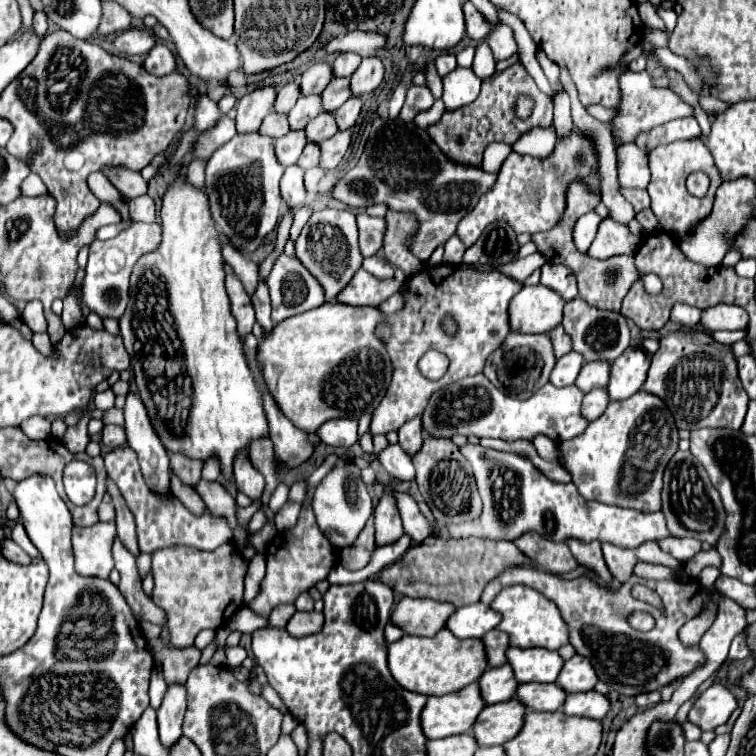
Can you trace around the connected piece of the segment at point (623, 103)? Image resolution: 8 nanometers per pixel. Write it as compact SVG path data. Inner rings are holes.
M624 71L620 75L620 103L616 107L616 117L610 121L612 133L622 139L622 143L632 143L632 139L636 139L640 133L668 123L672 119L680 119L680 117L694 117L694 107L688 105L686 101L682 101L676 93L672 93L670 89L658 89L650 83L650 75L646 71L634 73L634 71Z

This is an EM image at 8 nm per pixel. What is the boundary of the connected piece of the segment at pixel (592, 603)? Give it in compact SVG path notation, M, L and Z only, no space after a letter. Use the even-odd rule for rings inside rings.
M514 567L504 571L504 575L496 577L496 581L484 589L480 601L490 605L492 599L504 587L518 585L518 583L540 591L542 595L546 595L556 603L564 623L568 625L570 645L576 649L578 655L586 657L592 663L598 679L604 681L610 689L618 691L620 695L636 697L638 693L660 691L662 687L674 681L686 679L694 669L706 663L706 657L698 645L684 647L682 641L678 639L680 627L690 619L694 619L696 615L700 615L700 611L704 609L704 591L698 579L650 581L650 579L632 575L618 591L610 591L610 589L602 589L598 583L594 583L588 577L564 581L542 569ZM634 583L644 583L646 587L652 587L660 595L662 607L652 607L642 601L636 601L630 595L630 589ZM632 611L650 611L656 619L656 627L648 633L632 631L632 627L628 627L628 623L624 621L624 615Z

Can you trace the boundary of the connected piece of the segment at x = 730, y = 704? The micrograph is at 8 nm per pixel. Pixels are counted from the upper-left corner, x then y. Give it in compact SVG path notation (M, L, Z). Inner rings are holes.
M714 683L694 701L688 721L698 725L702 731L714 731L718 725L724 725L728 717L738 707L736 697L722 683Z

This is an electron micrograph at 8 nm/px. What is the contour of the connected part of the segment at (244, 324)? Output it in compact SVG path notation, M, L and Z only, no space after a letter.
M236 275L226 277L226 291L228 291L228 297L232 301L232 313L234 313L236 323L238 323L238 333L244 337L246 333L252 331L252 325L256 321L252 301L250 301L248 293L244 291L240 279L236 279Z

